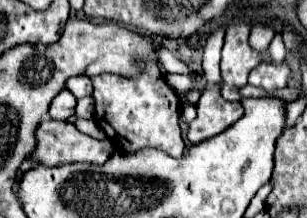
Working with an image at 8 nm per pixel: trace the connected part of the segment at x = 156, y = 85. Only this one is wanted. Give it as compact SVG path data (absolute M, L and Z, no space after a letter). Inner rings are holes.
M145 62L137 78L99 74L93 76L91 82L95 98L95 122L105 130L107 138L119 146L119 150L137 152L143 148L157 148L173 158L181 158L185 154L185 144L179 128L181 100L165 82L157 62Z

